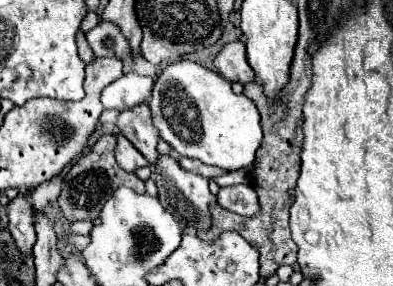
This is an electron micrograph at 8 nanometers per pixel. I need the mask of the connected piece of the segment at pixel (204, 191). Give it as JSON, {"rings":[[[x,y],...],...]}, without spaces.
{"rings":[[[159,154],[155,166],[151,166],[151,178],[155,180],[157,184],[157,190],[159,190],[159,200],[163,202],[163,206],[175,214],[175,220],[181,224],[181,226],[193,226],[193,228],[209,228],[211,226],[211,214],[209,214],[209,204],[215,202],[217,198],[209,192],[209,180],[199,176],[199,174],[193,174],[193,172],[187,172],[179,166],[177,158],[173,154]]]}

